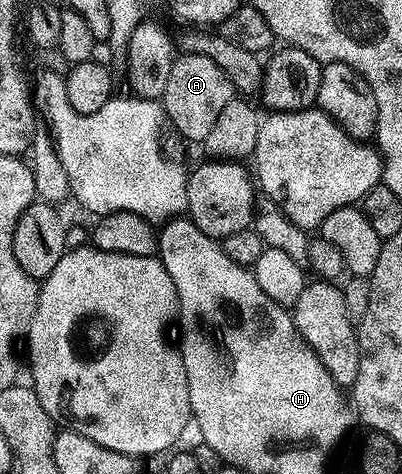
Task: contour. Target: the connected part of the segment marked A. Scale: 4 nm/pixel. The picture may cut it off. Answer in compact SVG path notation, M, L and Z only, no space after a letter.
M183 53L174 60L161 98L163 114L166 122L175 126L177 134L184 135L189 142L199 145L209 137L221 109L225 109L225 105L229 105L229 101L236 98L236 95L229 77L216 62L204 55Z

